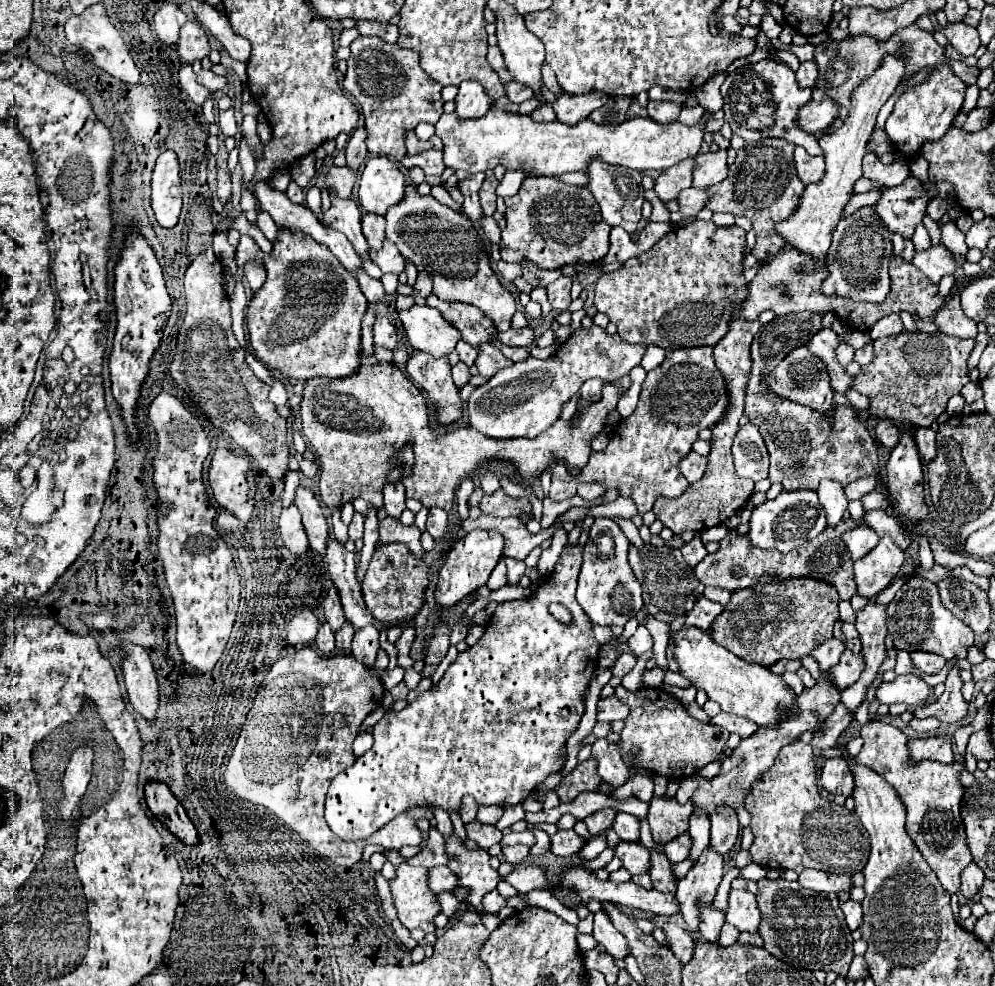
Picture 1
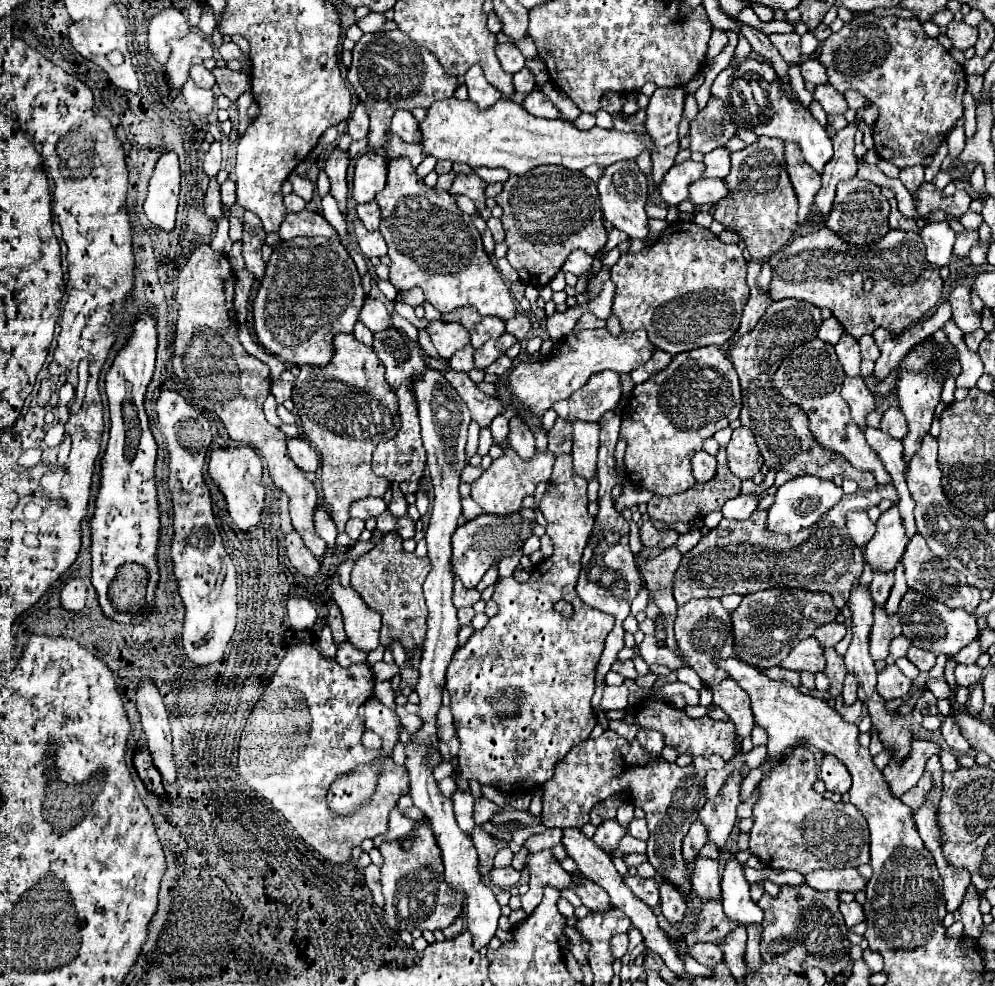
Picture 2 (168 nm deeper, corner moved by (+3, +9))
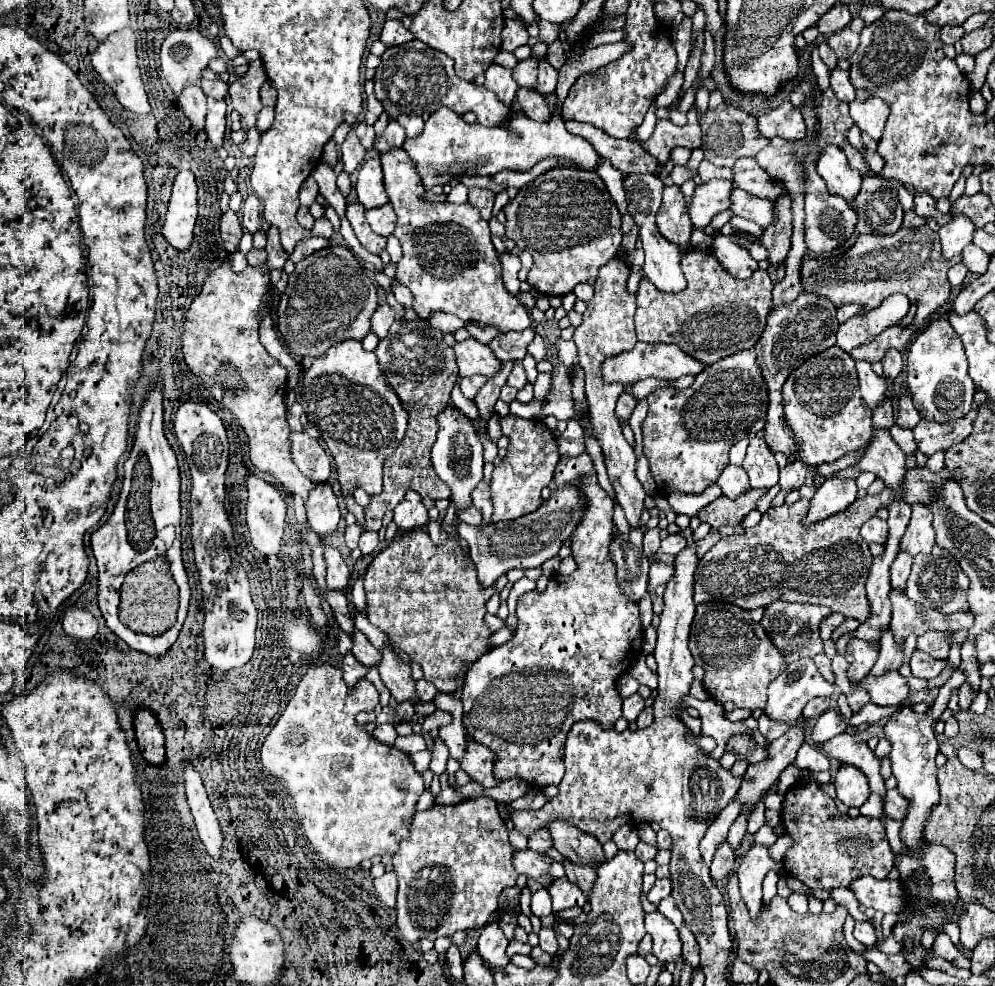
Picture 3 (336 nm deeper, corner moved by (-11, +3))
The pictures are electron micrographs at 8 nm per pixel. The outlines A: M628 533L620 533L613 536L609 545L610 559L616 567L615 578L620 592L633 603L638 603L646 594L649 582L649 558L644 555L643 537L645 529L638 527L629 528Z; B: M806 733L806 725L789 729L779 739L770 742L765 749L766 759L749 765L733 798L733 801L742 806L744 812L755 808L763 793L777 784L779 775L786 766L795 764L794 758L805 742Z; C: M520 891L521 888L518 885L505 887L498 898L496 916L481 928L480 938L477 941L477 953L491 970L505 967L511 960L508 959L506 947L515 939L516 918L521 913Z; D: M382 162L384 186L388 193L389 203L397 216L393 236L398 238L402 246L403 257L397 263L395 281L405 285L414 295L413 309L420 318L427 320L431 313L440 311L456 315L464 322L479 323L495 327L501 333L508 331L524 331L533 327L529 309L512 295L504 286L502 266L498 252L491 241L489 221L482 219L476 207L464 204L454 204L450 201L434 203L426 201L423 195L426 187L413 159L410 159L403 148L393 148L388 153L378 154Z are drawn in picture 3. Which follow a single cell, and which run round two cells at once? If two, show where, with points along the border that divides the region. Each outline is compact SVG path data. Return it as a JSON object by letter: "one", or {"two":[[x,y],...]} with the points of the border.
{"A":"one","B":"one","C":{"two":[[493,918],[500,924],[503,933],[509,941]]},"D":"one"}

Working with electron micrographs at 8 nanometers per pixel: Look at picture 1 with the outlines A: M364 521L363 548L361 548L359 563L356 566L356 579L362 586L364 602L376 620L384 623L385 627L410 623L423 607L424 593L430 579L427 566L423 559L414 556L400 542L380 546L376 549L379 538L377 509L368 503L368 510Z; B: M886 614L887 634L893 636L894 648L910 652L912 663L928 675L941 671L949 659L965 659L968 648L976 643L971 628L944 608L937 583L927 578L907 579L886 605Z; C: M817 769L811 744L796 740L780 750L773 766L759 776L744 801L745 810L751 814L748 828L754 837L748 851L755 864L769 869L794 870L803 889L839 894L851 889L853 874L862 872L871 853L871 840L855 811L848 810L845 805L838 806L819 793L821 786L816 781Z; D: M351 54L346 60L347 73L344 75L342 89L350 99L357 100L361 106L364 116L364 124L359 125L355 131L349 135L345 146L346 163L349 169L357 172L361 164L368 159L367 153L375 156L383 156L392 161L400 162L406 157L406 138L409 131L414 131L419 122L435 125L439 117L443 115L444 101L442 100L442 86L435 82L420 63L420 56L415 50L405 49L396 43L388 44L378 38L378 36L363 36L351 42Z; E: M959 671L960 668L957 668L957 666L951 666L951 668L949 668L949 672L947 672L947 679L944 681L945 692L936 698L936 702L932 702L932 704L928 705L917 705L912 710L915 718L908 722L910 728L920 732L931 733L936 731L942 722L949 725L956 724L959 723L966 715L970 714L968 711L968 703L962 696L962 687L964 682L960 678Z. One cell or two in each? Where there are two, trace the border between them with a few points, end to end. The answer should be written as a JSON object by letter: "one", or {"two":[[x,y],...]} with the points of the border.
{"A":{"two":[[376,549],[372,553],[361,583]]},"B":{"two":[[910,653],[913,650],[933,652],[946,660]]},"C":{"two":[[798,873],[804,868],[815,867],[824,871],[847,873],[850,876]]},"D":{"two":[[363,125],[365,145],[368,151]]},"E":{"two":[[915,718],[933,715],[941,722]]}}

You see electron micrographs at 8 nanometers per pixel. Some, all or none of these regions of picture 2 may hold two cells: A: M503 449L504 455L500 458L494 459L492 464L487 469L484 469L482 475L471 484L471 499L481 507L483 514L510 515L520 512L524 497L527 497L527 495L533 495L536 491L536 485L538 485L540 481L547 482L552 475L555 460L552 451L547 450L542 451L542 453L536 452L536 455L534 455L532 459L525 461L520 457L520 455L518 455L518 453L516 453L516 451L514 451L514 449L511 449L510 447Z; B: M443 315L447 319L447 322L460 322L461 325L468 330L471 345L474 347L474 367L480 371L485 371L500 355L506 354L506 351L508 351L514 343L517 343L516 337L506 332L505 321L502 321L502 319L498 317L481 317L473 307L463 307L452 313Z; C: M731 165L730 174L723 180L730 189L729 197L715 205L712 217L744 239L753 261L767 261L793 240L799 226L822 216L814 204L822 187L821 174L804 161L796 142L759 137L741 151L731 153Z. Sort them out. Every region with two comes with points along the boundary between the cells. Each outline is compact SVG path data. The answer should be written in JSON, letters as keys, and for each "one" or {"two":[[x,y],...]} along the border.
{"A":"one","B":{"two":[[505,332],[495,339],[489,339],[474,350]]},"C":{"two":[[785,142],[783,144],[783,156],[787,176],[797,198],[796,222],[799,225]]}}

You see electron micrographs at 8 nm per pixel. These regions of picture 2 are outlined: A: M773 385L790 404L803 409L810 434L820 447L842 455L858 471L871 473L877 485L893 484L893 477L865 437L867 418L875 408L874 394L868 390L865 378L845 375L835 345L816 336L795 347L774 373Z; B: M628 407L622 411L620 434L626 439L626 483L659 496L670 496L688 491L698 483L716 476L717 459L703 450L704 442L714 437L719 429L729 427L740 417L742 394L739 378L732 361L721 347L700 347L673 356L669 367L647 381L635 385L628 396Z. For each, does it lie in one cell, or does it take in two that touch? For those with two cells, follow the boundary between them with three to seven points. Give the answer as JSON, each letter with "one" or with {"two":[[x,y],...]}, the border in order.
{"A":{"two":[[847,376],[840,385],[840,395],[848,406],[848,412],[853,422],[864,432]]},"B":{"two":[[703,450],[700,450],[690,460],[691,470],[696,481]]}}

